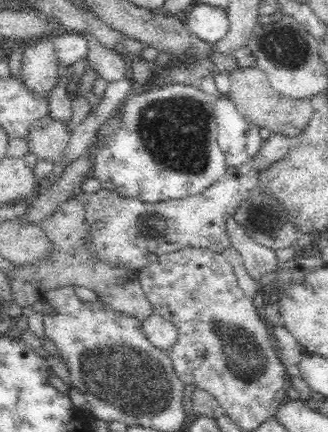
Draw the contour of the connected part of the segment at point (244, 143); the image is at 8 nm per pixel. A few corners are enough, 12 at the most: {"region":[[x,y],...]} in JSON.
{"region":[[227,96],[214,109],[226,165],[255,156],[264,142]]}

